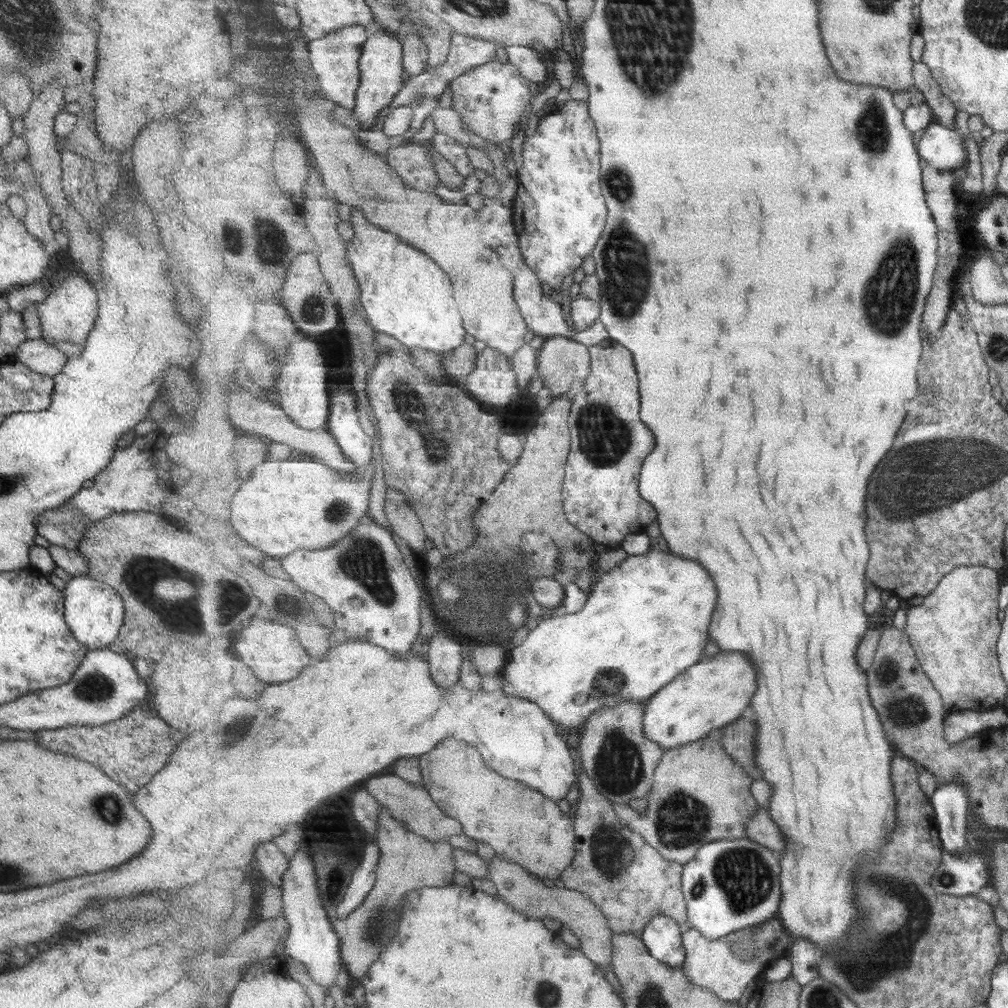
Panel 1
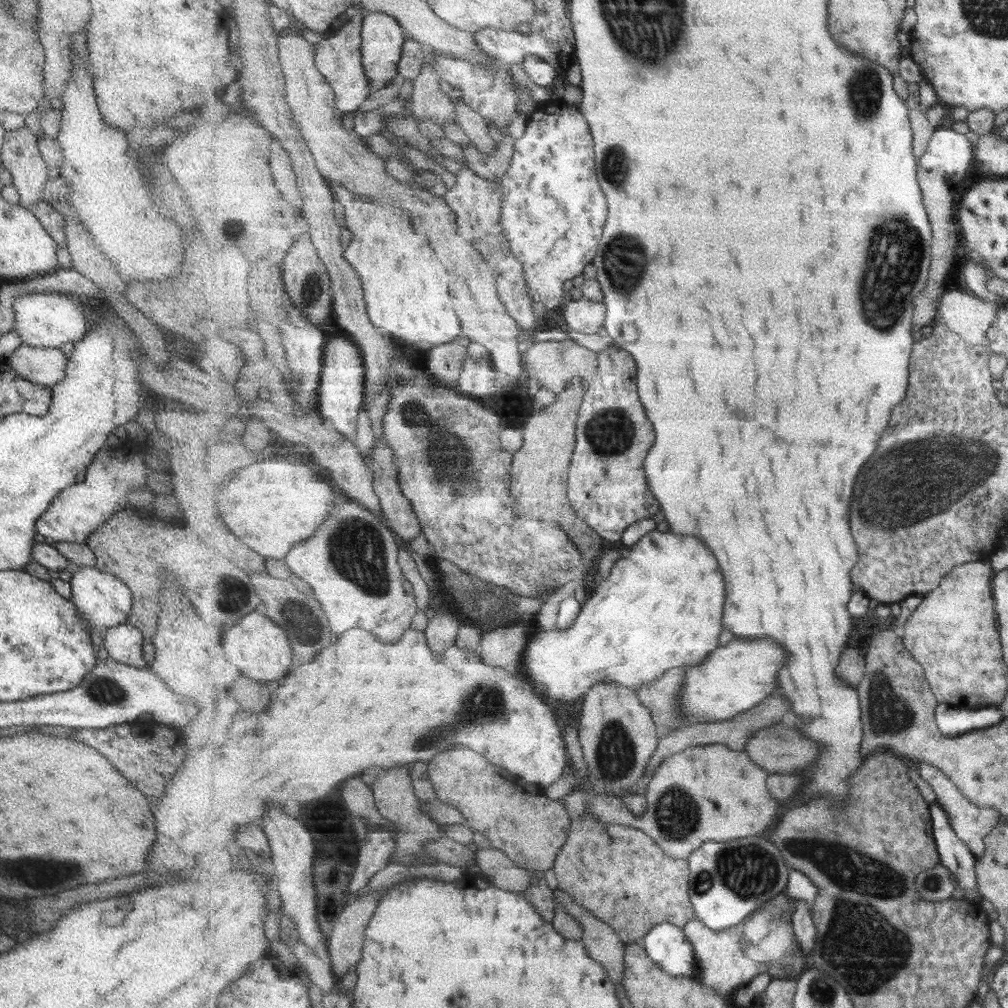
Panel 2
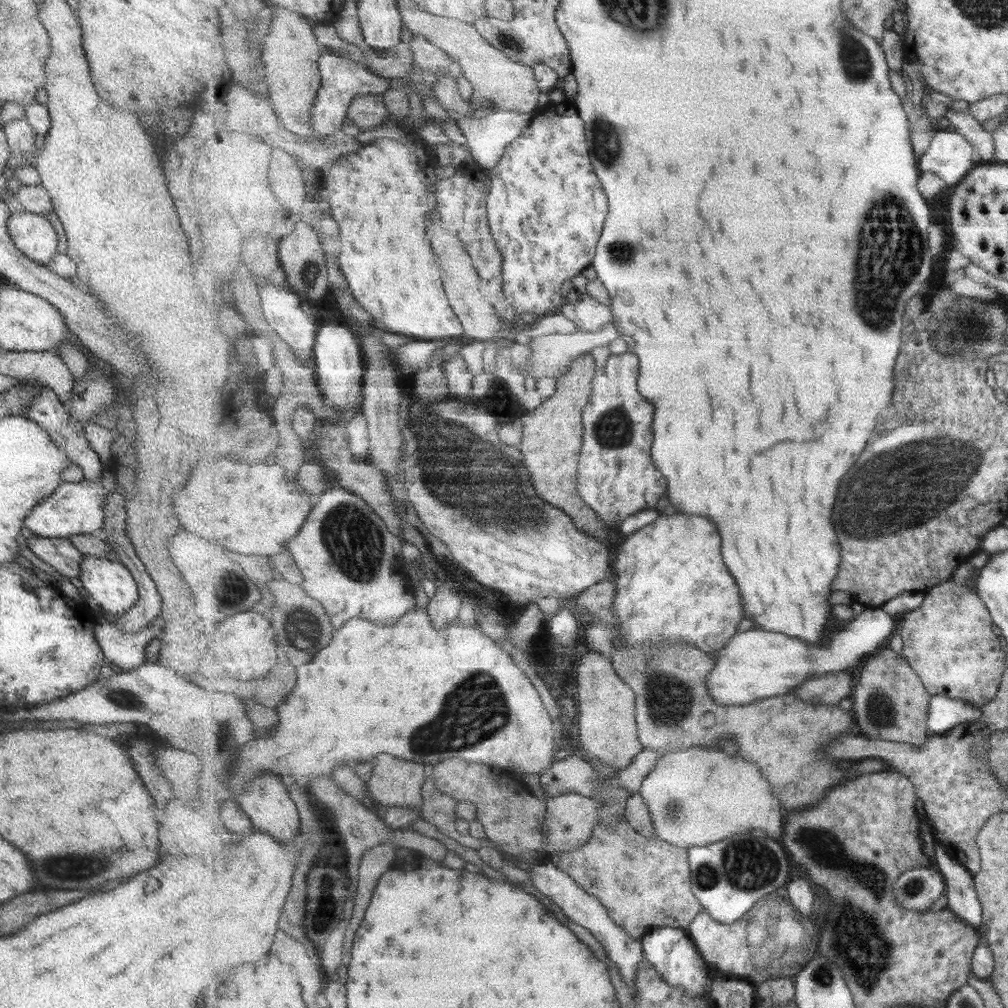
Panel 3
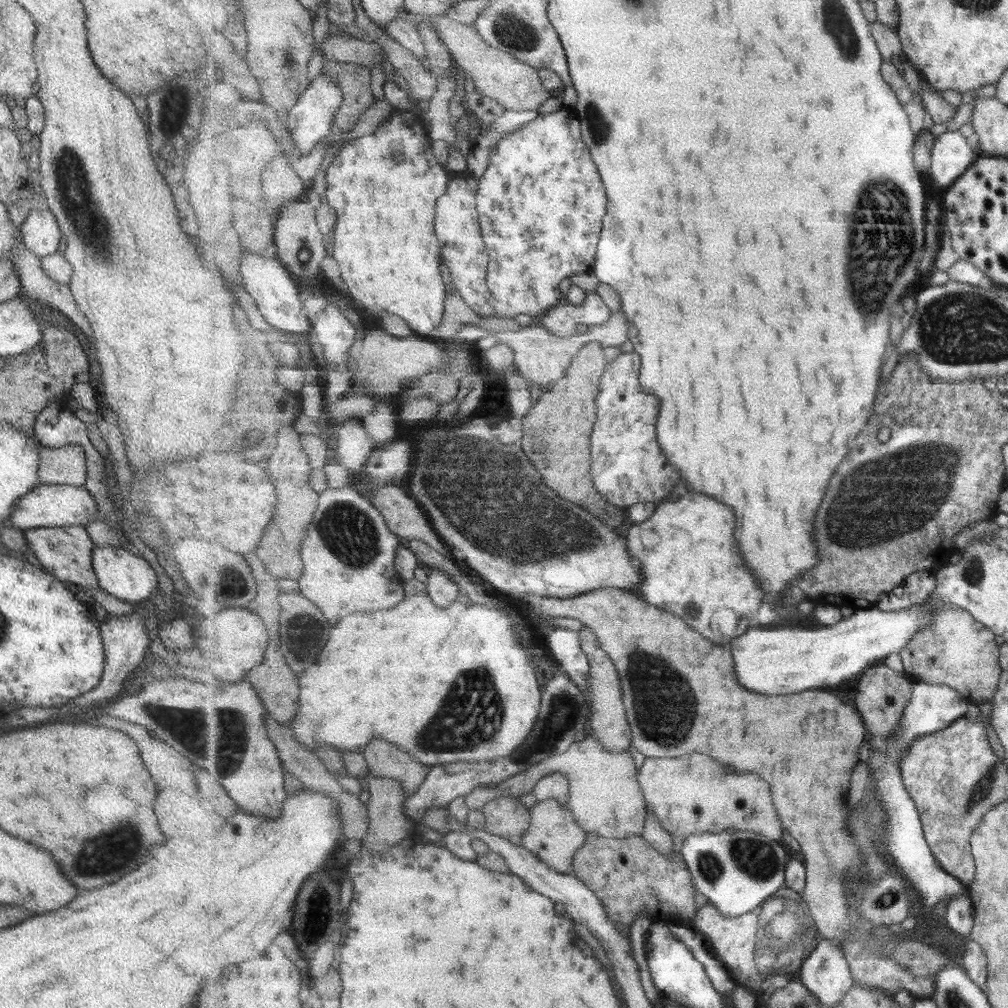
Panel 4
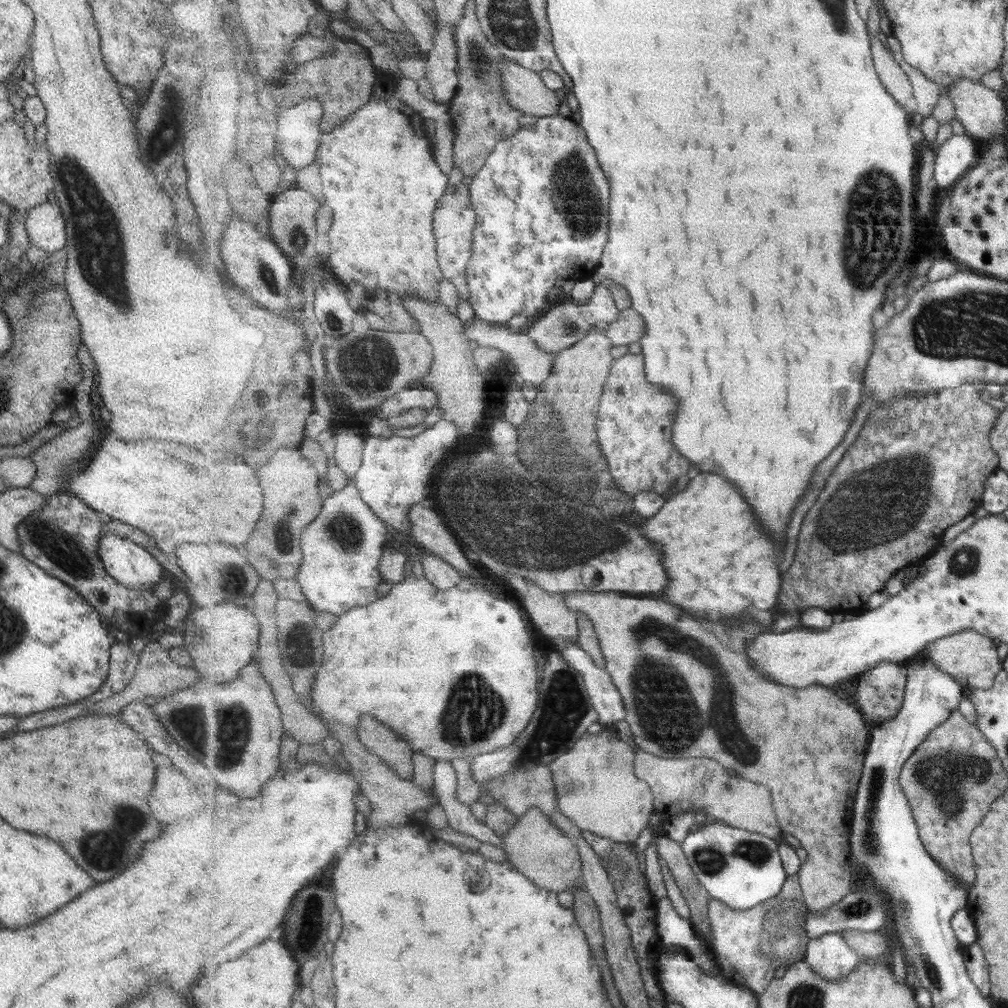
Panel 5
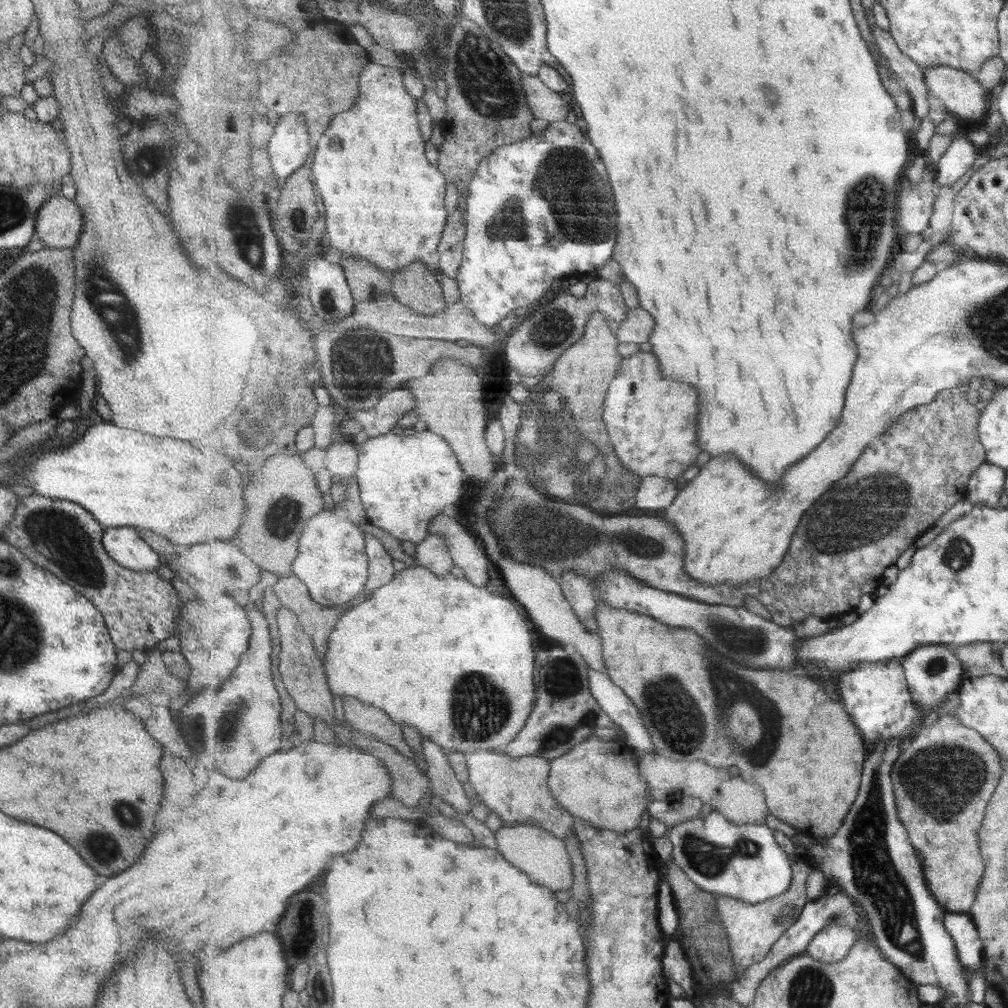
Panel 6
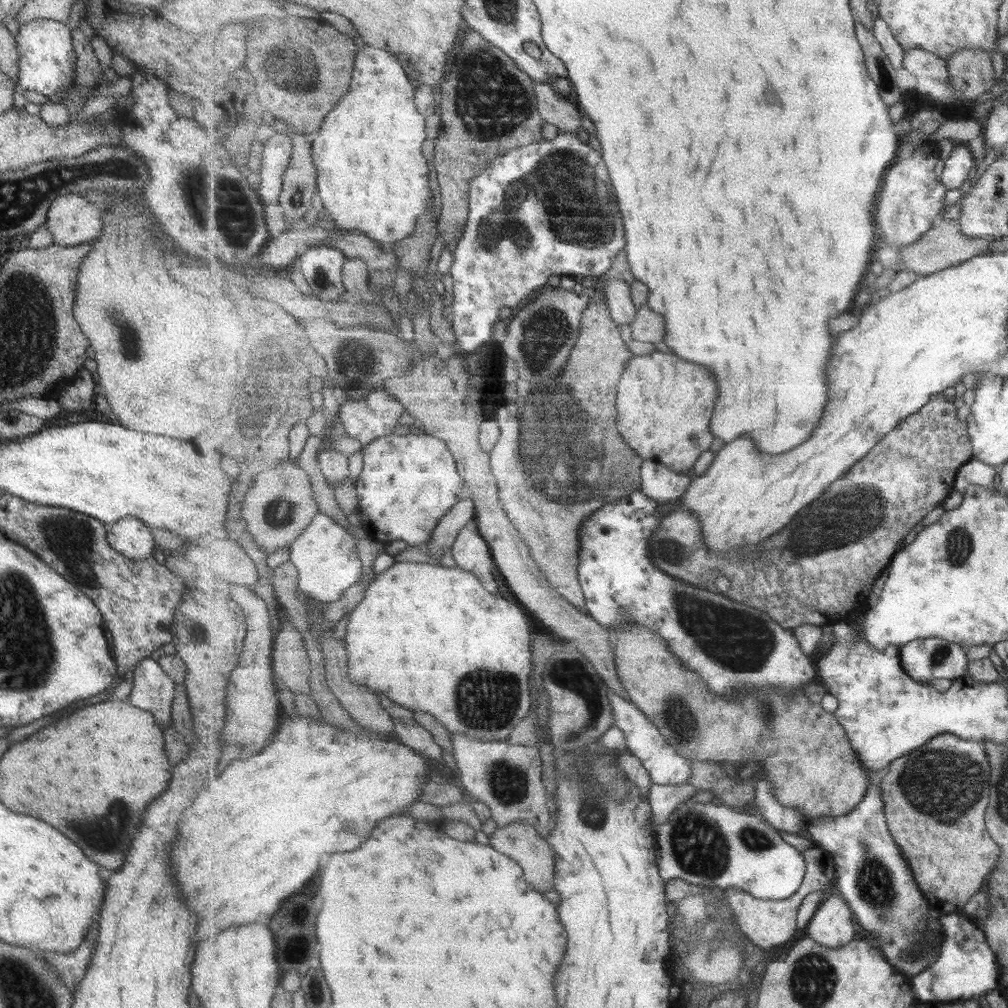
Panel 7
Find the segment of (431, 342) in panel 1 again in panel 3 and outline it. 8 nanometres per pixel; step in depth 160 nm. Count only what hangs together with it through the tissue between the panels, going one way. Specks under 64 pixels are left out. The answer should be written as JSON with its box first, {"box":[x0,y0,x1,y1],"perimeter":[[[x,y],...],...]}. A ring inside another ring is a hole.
{"box":[323,133,464,341],"perimeter":[[[405,133],[404,139],[397,140],[386,137],[377,138],[367,145],[362,145],[359,152],[351,152],[337,159],[336,164],[333,165],[328,176],[324,179],[323,191],[325,199],[330,204],[332,217],[334,220],[337,220],[338,226],[341,228],[340,240],[341,238],[343,240],[340,242],[341,246],[337,256],[339,266],[342,268],[354,297],[362,305],[362,308],[371,315],[373,314],[372,318],[379,320],[389,332],[394,332],[395,334],[403,334],[419,341],[463,339],[464,326],[452,309],[452,303],[449,302],[443,280],[441,280],[436,254],[431,250],[431,240],[429,240],[429,236],[426,234],[428,216],[431,211],[436,210],[437,212],[437,208],[439,208],[436,196],[436,182],[439,179],[435,176],[436,172],[434,170],[436,168],[435,164],[431,164],[431,158],[421,154],[421,148],[424,144],[426,144],[425,141],[419,137],[418,133]]]}

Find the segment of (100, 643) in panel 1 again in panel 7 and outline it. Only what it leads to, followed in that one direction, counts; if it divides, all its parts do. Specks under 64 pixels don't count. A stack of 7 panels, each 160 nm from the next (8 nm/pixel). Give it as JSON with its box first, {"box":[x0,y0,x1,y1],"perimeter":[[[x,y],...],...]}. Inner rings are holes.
{"box":[105,518,154,560],"perimeter":[[[122,518],[105,526],[105,529],[108,545],[121,556],[141,560],[153,554],[154,542],[149,534],[150,528],[145,528],[139,520]]]}

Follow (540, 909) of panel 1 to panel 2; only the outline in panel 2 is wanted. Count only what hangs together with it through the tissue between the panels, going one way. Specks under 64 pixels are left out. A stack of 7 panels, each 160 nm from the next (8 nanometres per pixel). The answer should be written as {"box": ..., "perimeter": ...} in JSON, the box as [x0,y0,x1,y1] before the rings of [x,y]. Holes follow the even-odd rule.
{"box":[476,848,626,986],"perimeter":[[[498,848],[477,850],[476,862],[481,868],[480,875],[503,890],[523,893],[531,886],[532,873],[516,865]],[[557,888],[553,895],[556,902],[582,927],[581,941],[586,946],[589,956],[603,964],[614,983],[621,983],[624,986],[626,948],[625,942],[619,938],[616,930],[610,924],[593,916],[592,912],[582,907],[564,890]]]}

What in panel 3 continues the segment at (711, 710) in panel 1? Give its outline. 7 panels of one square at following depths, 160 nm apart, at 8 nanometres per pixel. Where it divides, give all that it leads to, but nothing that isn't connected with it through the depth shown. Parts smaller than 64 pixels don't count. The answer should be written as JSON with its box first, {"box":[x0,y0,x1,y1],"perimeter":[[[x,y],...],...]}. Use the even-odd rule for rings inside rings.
{"box":[709,607,899,705],"perimeter":[[[865,607],[865,610],[855,616],[829,639],[825,645],[808,644],[800,638],[793,638],[788,634],[752,629],[737,633],[730,638],[728,644],[716,655],[716,668],[709,676],[709,695],[721,705],[747,705],[756,703],[760,699],[791,694],[801,687],[805,681],[819,678],[823,673],[840,673],[851,670],[859,664],[865,656],[870,656],[878,650],[889,646],[890,638],[899,629],[899,620],[894,615],[887,614],[881,607]]]}

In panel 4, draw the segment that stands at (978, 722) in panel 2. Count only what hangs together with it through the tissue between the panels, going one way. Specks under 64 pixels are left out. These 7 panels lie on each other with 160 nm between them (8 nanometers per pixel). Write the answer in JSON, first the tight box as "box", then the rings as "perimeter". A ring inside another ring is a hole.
{"box":[866,679,969,923],"perimeter":[[[912,679],[911,703],[905,709],[902,726],[887,736],[883,750],[871,750],[870,758],[866,764],[874,771],[877,790],[873,794],[882,802],[885,812],[884,838],[882,838],[882,849],[890,856],[890,861],[895,868],[912,884],[916,890],[923,911],[925,923],[931,922],[935,916],[935,908],[939,904],[949,902],[953,897],[958,897],[967,891],[967,885],[954,874],[949,874],[936,859],[932,847],[929,846],[925,836],[924,826],[917,809],[917,803],[911,798],[908,787],[904,785],[902,774],[902,758],[909,752],[909,746],[917,742],[917,738],[923,738],[926,734],[937,733],[947,728],[958,718],[965,717],[969,712],[969,704],[959,691],[946,685],[935,685]]]}

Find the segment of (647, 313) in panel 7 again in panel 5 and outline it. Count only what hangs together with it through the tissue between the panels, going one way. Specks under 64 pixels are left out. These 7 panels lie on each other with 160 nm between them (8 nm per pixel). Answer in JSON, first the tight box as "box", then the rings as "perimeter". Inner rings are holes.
{"box":[605,308,646,346],"perimeter":[[[629,308],[622,311],[616,321],[608,323],[605,332],[614,346],[625,346],[639,342],[645,336],[646,322],[637,310]]]}

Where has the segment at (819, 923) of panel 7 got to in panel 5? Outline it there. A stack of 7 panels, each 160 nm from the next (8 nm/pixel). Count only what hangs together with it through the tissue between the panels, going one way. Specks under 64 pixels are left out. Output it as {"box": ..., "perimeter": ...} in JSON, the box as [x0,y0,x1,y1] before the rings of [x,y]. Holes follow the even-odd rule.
{"box":[802,932,863,980],"perimeter":[[[840,932],[827,933],[808,941],[802,959],[827,980],[849,976],[863,961]]]}

